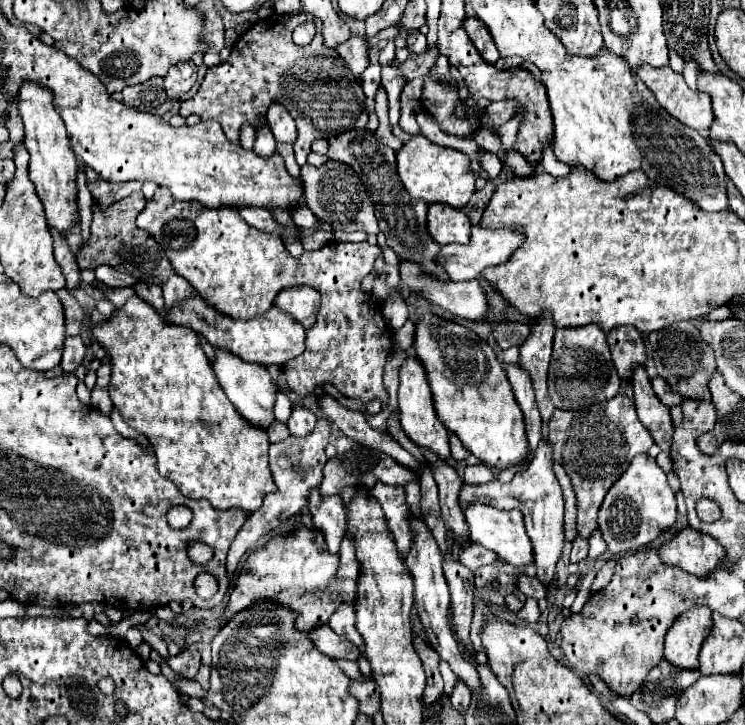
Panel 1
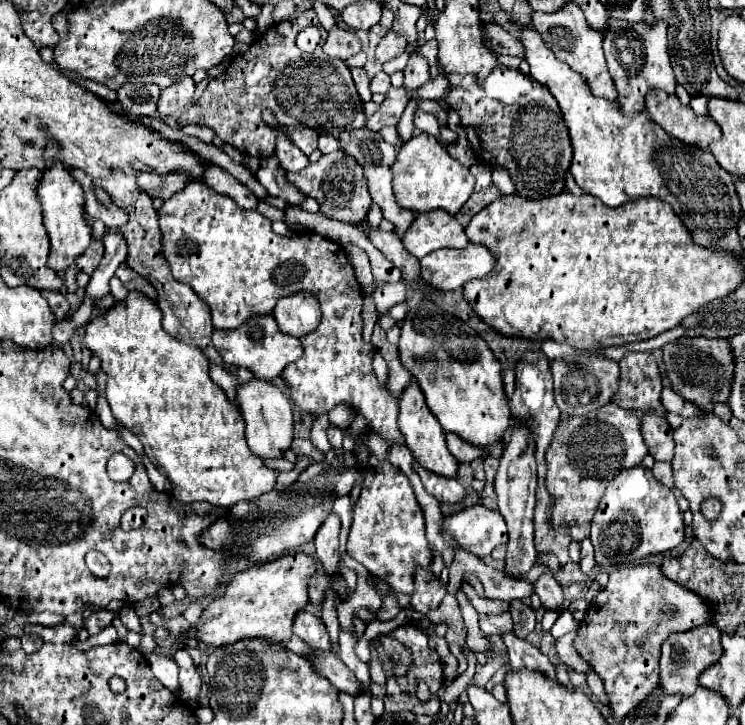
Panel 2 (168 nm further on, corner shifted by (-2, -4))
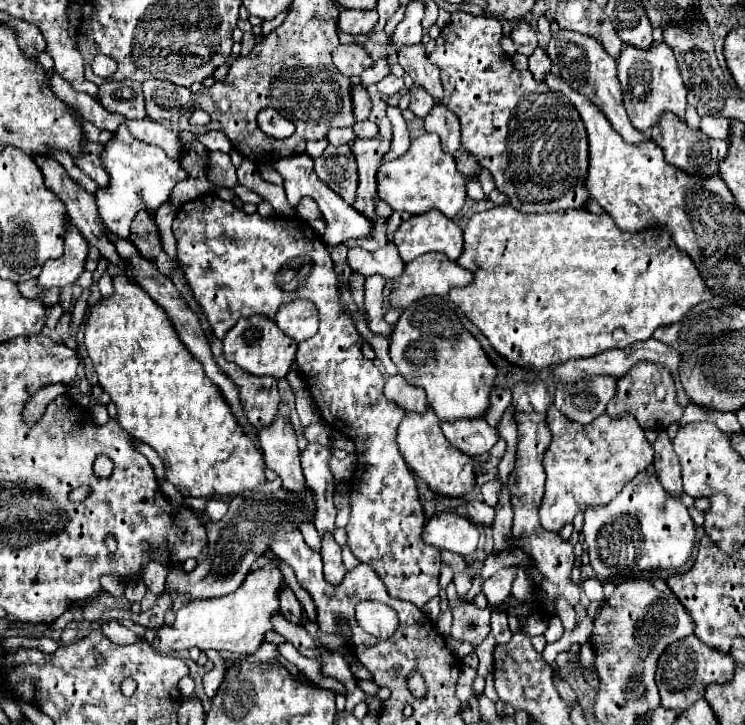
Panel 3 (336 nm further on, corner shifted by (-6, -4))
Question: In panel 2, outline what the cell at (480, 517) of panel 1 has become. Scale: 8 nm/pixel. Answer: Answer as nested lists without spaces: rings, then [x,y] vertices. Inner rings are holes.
[[[482,505],[466,507],[444,517],[442,537],[450,545],[456,541],[462,549],[474,553],[476,557],[486,557],[494,547],[508,543],[504,517]]]

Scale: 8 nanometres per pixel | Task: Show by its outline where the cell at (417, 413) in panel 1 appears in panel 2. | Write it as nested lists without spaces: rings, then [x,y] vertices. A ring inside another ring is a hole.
[[[412,381],[404,389],[404,393],[400,395],[398,427],[400,427],[400,433],[404,435],[406,447],[412,451],[412,455],[416,457],[416,461],[426,471],[432,471],[432,473],[436,473],[440,477],[456,477],[458,459],[448,451],[446,439],[444,439],[444,431],[442,431],[440,423],[436,423],[436,417],[428,411],[428,405],[424,403],[424,395],[422,395],[422,391],[420,391],[420,387],[418,387],[416,381]]]

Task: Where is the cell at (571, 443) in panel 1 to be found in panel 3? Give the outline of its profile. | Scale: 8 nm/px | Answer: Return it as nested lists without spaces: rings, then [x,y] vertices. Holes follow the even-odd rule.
[[[552,405],[548,409],[548,425],[552,441],[542,461],[546,471],[546,491],[540,505],[540,523],[546,531],[560,531],[590,505],[606,505],[618,495],[620,487],[632,479],[632,475],[644,471],[654,459],[654,449],[634,415],[614,419],[604,413],[596,421],[580,425]]]

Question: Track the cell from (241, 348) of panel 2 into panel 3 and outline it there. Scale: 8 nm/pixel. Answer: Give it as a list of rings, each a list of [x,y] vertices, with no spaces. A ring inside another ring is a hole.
[[[264,315],[240,319],[236,327],[232,327],[224,337],[224,357],[252,375],[270,375],[274,379],[284,379],[294,365],[296,351],[298,343],[284,335],[276,323]]]

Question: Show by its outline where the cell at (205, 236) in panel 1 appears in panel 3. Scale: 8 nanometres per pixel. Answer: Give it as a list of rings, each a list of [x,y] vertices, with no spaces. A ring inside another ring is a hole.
[[[206,193],[194,201],[184,203],[174,219],[172,225],[176,243],[178,243],[178,259],[186,273],[186,279],[198,299],[202,311],[208,317],[208,323],[214,329],[214,335],[222,339],[228,329],[232,329],[240,317],[252,315],[266,315],[274,317],[280,303],[290,303],[294,299],[310,299],[320,313],[320,329],[310,339],[298,344],[296,365],[302,373],[302,379],[308,383],[310,395],[316,401],[322,419],[340,433],[346,433],[354,445],[358,455],[358,469],[354,473],[354,487],[352,487],[352,513],[346,525],[348,531],[348,547],[350,551],[366,565],[370,565],[378,577],[384,581],[390,597],[410,601],[416,607],[424,607],[428,599],[436,597],[440,591],[438,575],[440,575],[440,549],[424,543],[422,529],[426,525],[424,507],[416,493],[416,481],[404,457],[400,455],[396,443],[396,429],[404,417],[404,409],[388,401],[384,397],[384,375],[378,367],[366,359],[360,351],[362,335],[356,329],[356,321],[344,311],[340,303],[340,281],[334,269],[334,261],[322,241],[322,237],[300,219],[286,219],[286,217],[262,217],[258,213],[244,213],[230,201],[222,201],[218,195]],[[206,239],[220,239],[224,243],[224,253],[216,255],[204,241]]]

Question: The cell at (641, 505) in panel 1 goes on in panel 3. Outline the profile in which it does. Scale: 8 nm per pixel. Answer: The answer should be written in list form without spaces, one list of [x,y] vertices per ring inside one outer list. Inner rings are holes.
[[[638,473],[604,507],[588,507],[582,529],[588,545],[590,565],[608,579],[624,571],[676,569],[686,563],[694,547],[694,523],[688,509],[672,497],[650,473]]]

